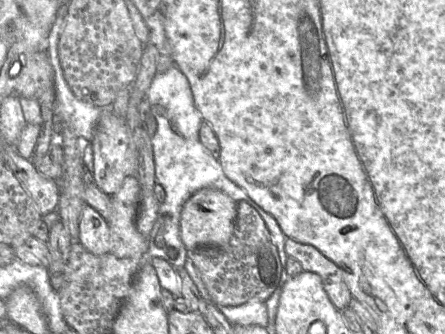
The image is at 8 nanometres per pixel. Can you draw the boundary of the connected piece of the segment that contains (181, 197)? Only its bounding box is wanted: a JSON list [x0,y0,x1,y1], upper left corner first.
[146,66,288,303]

